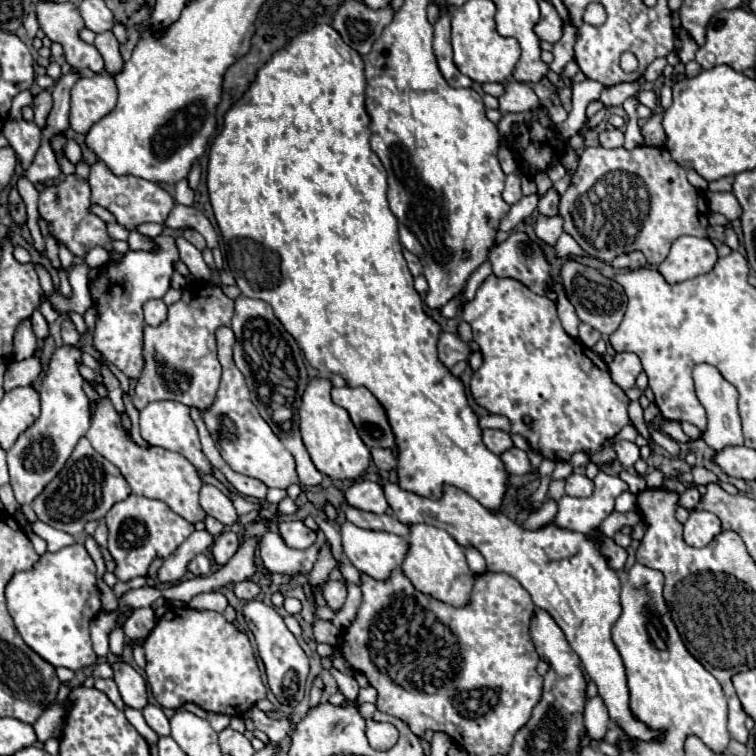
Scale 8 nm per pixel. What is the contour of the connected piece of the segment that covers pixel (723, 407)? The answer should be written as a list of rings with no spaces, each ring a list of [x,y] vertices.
[[[696,365],[694,369],[694,385],[696,385],[696,395],[700,403],[704,405],[708,413],[708,429],[704,431],[702,439],[718,453],[726,447],[732,445],[744,445],[742,439],[742,425],[740,425],[740,415],[738,415],[738,393],[736,387],[724,377],[720,377],[720,371],[714,365]]]

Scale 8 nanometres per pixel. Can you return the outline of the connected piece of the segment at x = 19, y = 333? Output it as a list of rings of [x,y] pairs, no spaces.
[[[24,319],[14,333],[14,361],[22,361],[36,351],[36,337],[30,319]]]

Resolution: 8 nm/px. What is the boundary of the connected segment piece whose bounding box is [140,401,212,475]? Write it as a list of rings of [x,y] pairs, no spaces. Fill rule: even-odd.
[[[152,401],[140,411],[140,435],[146,443],[158,445],[170,451],[176,451],[184,455],[196,469],[200,469],[206,475],[212,475],[212,465],[202,453],[200,439],[198,439],[198,429],[190,417],[190,407],[178,401]]]

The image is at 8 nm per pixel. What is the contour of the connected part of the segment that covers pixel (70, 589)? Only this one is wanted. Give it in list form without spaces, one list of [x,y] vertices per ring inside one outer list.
[[[82,543],[56,553],[46,551],[34,569],[18,571],[6,585],[6,601],[26,645],[54,667],[78,671],[98,661],[90,643],[90,621],[100,611],[100,591],[96,587],[96,565]]]

